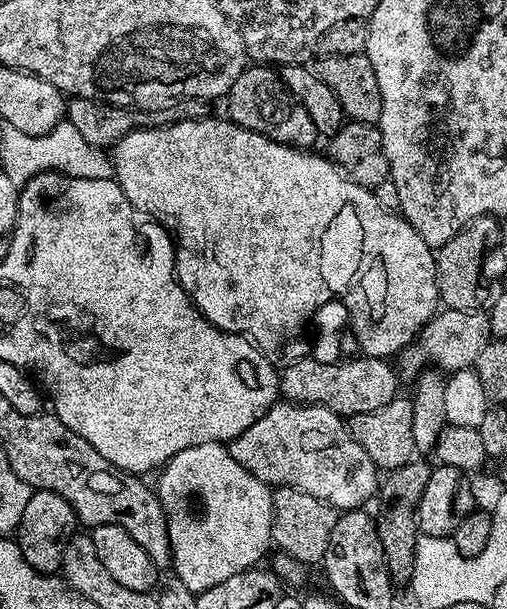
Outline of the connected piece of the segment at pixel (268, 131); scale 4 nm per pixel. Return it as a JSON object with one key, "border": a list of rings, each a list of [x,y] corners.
{"border":[[[258,62],[243,69],[243,72],[233,82],[225,97],[227,103],[226,115],[232,124],[245,130],[253,130],[265,138],[290,148],[311,150],[316,147],[315,140],[320,139],[313,118],[309,118],[309,110],[285,86],[282,75],[274,67]]]}

